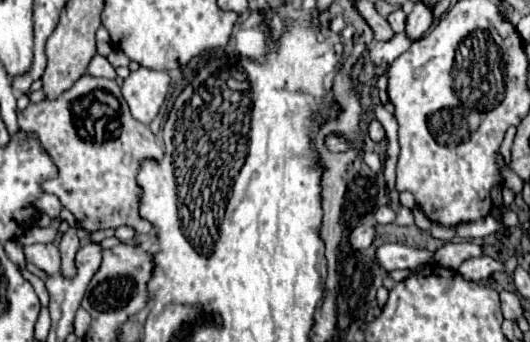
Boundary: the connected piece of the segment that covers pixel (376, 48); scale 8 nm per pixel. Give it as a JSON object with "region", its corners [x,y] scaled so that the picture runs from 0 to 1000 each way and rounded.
{"region":[[[749,96],[734,120],[704,120],[696,132],[692,173],[708,196],[730,196],[742,184],[745,167],[753,167],[760,149],[768,149],[772,132],[775,132],[775,114],[768,114],[764,96]]]}

